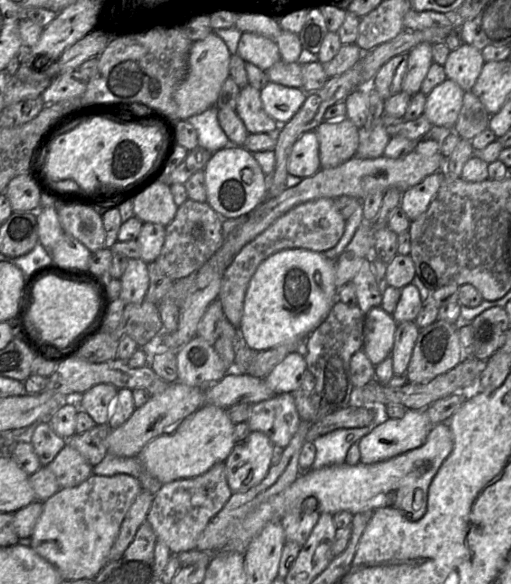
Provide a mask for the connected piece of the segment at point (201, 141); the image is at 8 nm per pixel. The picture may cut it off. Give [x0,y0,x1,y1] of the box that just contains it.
[186,106,230,153]

